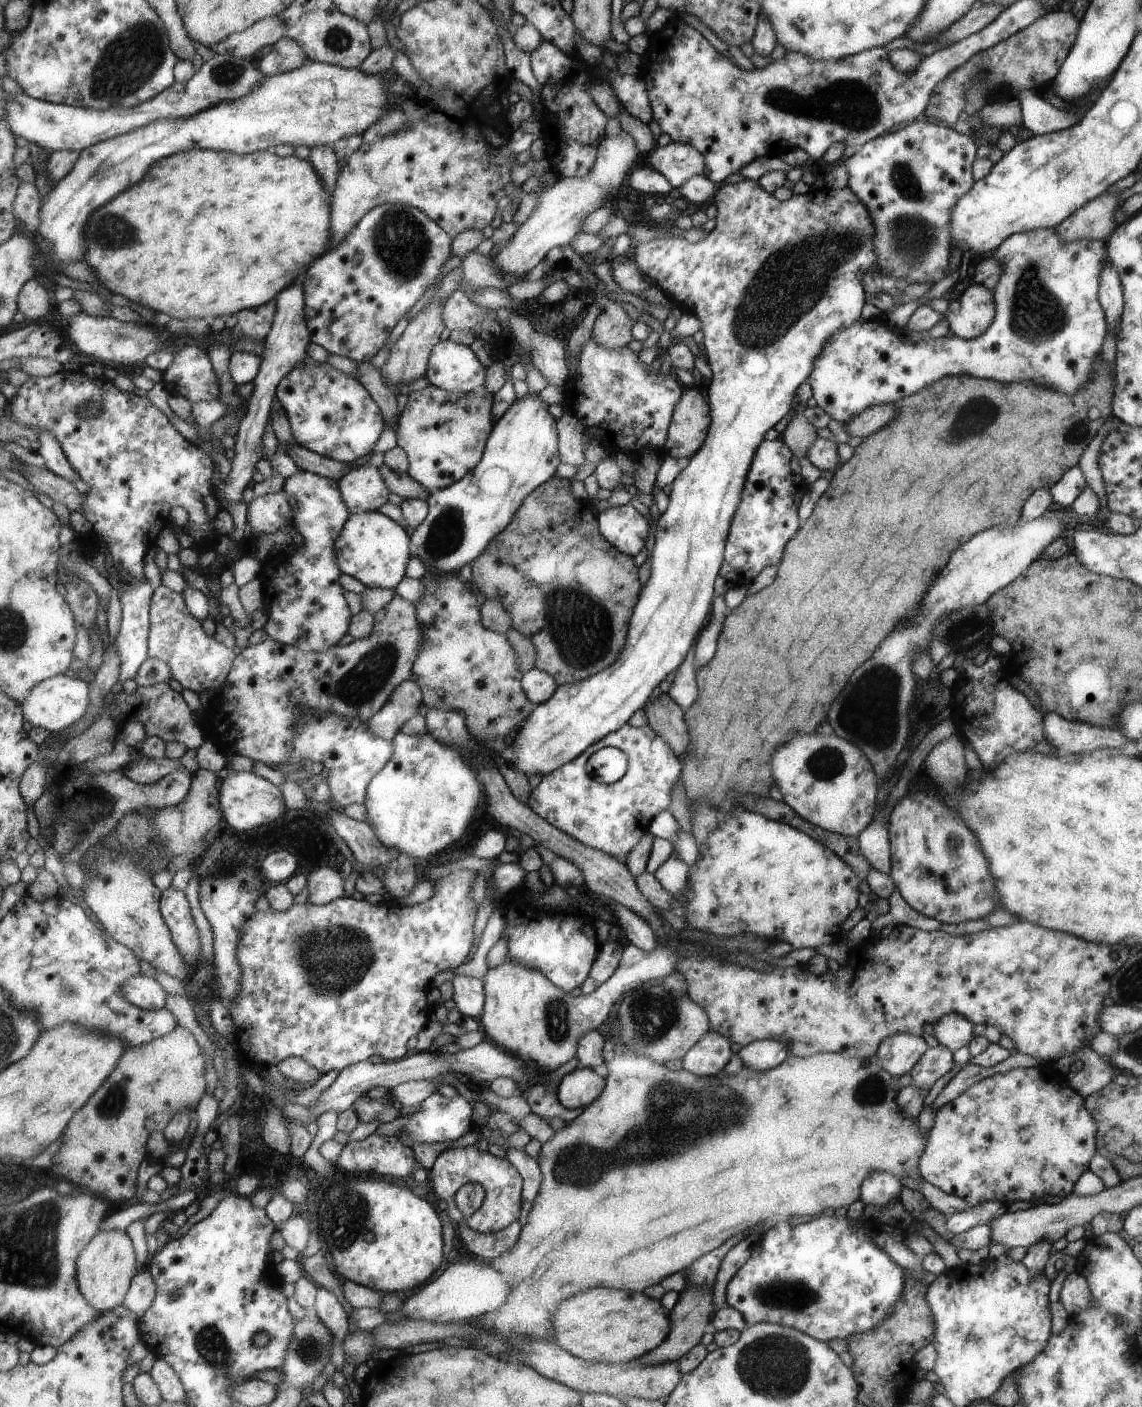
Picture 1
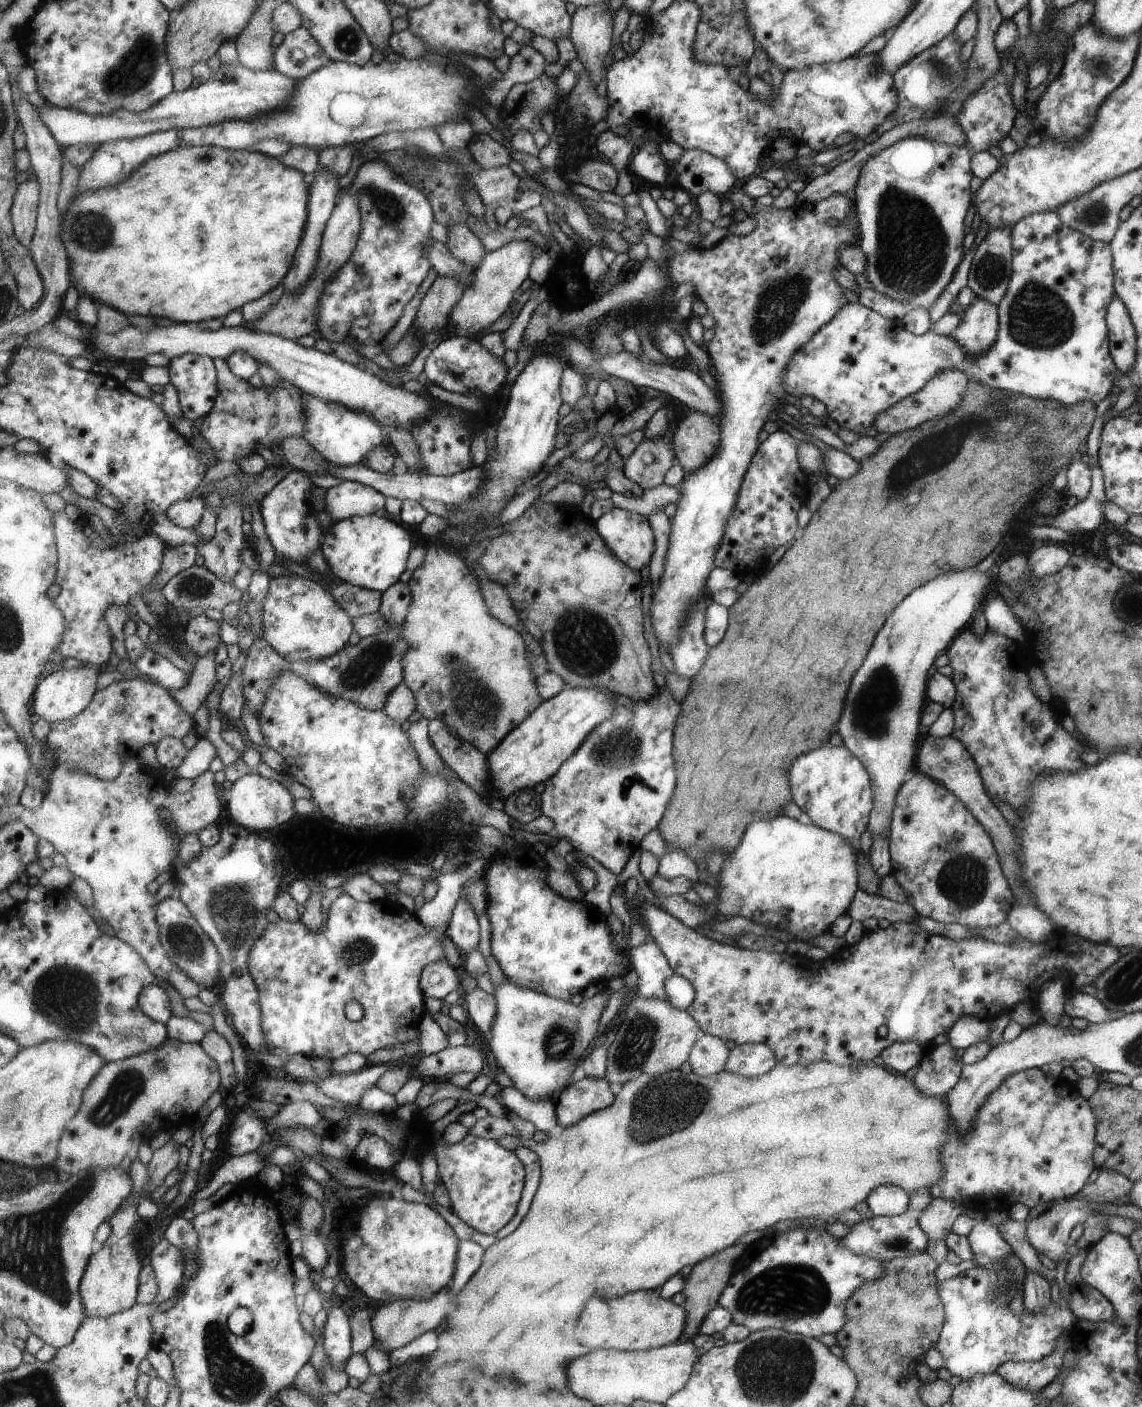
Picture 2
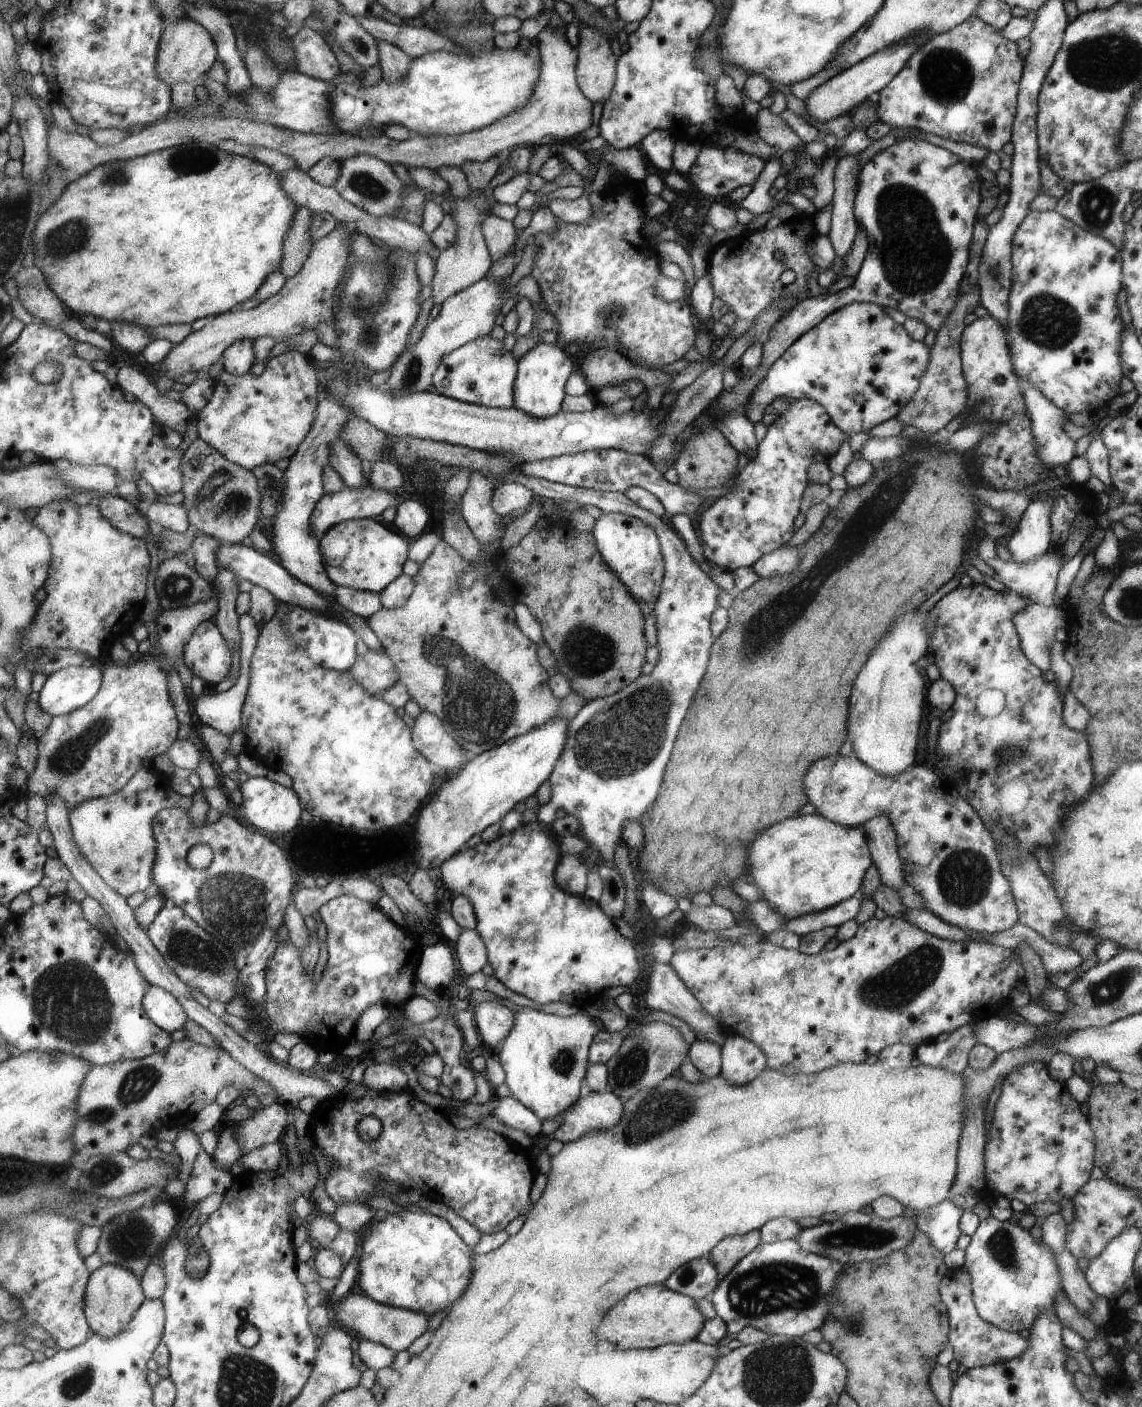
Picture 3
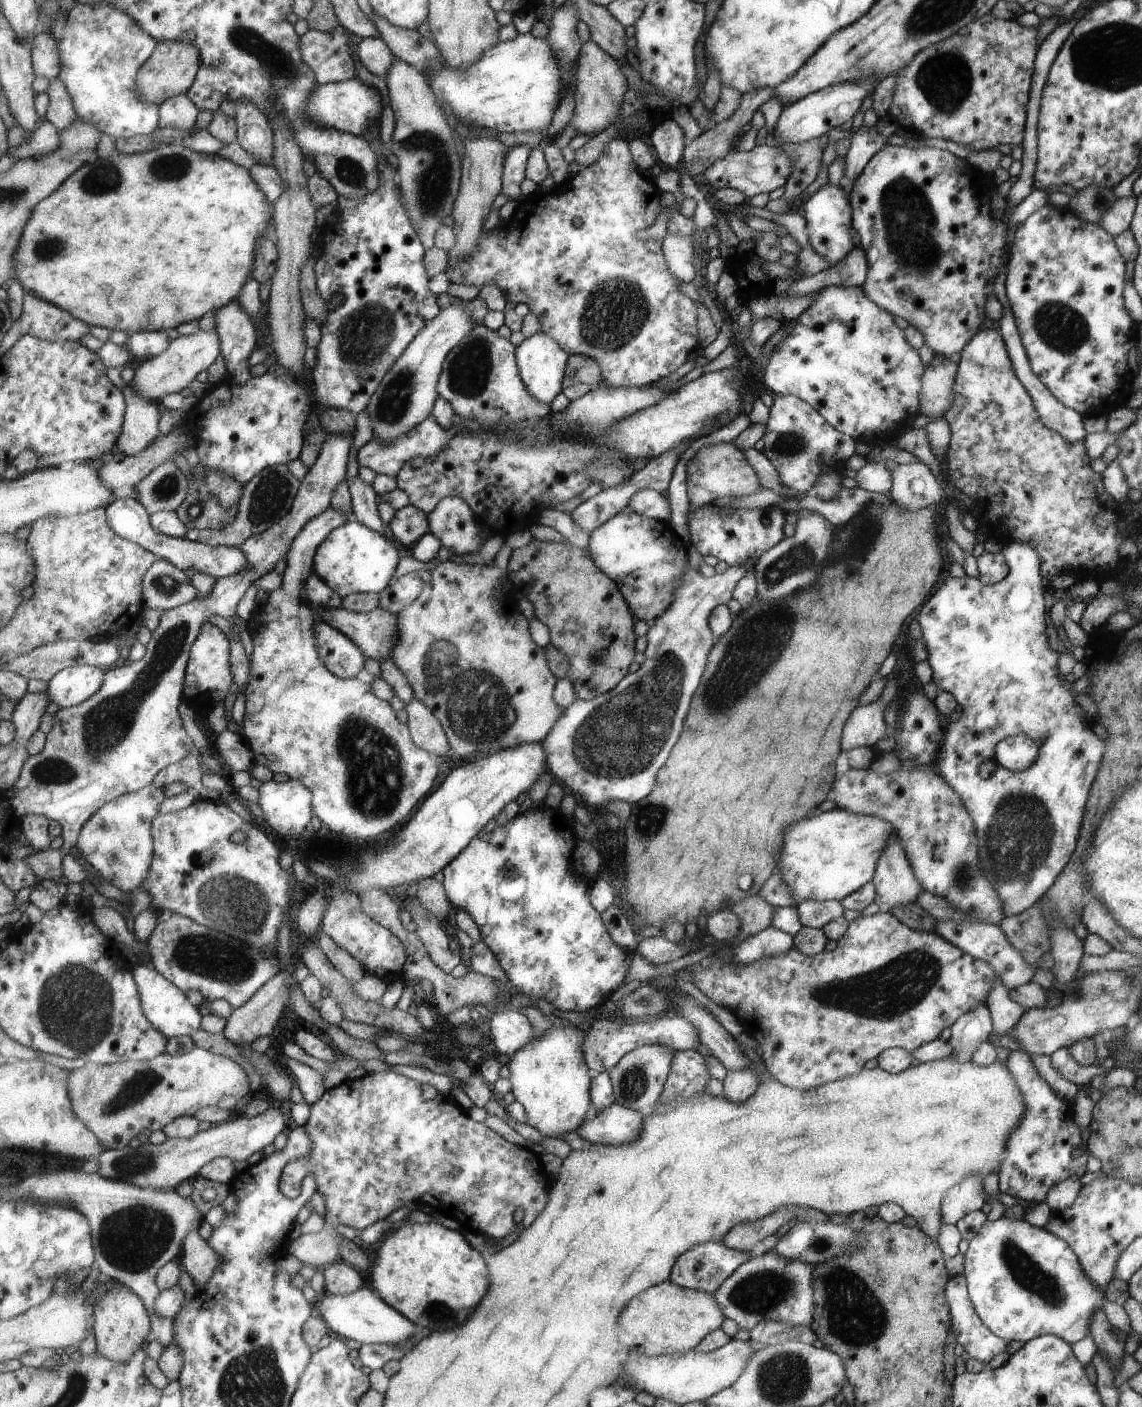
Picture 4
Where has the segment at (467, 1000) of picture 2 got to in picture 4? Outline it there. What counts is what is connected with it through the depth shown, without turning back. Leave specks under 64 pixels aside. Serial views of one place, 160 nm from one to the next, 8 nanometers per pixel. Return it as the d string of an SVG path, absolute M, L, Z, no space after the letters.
M510 1008L503 1012L493 1012L490 1031L498 1053L510 1057L515 1056L515 1052L519 1052L535 1038L531 1020L525 1014Z

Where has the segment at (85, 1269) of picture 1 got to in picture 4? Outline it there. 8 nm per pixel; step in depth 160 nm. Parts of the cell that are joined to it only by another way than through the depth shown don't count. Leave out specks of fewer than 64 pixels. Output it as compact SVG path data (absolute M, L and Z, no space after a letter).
M117 1281L117 1286L109 1294L101 1298L101 1303L97 1304L97 1321L95 1324L94 1335L96 1340L96 1349L103 1352L103 1356L109 1356L109 1360L115 1362L129 1362L141 1348L148 1346L153 1338L152 1316L141 1296L138 1296L133 1290Z

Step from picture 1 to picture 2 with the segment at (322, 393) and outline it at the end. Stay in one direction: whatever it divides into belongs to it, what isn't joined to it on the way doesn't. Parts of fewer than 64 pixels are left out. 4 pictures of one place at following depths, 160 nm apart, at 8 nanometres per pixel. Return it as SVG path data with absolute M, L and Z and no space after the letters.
M302 392L302 409L306 414L305 434L301 436L310 448L316 448L329 464L351 466L361 463L369 451L379 446L387 430L365 411L347 408L345 405L323 400Z

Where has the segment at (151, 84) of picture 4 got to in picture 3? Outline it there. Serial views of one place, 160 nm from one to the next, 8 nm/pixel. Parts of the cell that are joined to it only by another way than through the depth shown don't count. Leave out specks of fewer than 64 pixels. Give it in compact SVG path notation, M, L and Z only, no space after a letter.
M190 17L181 20L168 20L160 46L159 73L169 84L189 82L196 84L196 81L204 76L218 58L218 47L203 24L199 24Z

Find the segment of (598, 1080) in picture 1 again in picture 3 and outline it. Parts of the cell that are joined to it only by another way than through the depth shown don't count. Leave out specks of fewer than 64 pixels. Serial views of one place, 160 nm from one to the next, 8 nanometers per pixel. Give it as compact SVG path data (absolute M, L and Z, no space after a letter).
M591 1091L558 1117L558 1128L546 1139L557 1140L563 1144L579 1140L589 1130L617 1126L623 1116L625 1103L615 1092Z

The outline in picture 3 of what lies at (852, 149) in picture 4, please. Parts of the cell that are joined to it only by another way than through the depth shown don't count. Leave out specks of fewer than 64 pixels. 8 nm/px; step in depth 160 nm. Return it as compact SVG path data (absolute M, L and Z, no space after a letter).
M859 153L847 154L839 158L834 167L831 205L831 227L827 238L831 242L836 256L844 259L852 246L857 226L854 220L852 207L856 194L857 176L860 172L858 164Z

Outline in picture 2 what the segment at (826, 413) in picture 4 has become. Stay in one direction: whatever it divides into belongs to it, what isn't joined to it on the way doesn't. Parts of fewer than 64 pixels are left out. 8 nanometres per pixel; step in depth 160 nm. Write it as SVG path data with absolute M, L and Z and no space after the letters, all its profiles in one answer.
M1055 211L1039 212L1033 215L1024 216L1023 219L1012 226L1010 234L1011 240L1011 274L1007 283L1007 288L1003 298L996 304L999 309L999 330L996 334L996 339L985 354L980 354L978 357L969 357L967 353L955 342L951 336L941 336L931 332L924 332L922 335L914 335L905 330L900 323L889 323L884 316L877 314L872 309L865 308L861 303L847 303L843 304L841 310L837 310L836 314L823 324L800 350L793 354L787 370L783 376L783 386L787 390L787 394L803 398L810 396L816 398L819 402L825 405L827 414L830 418L837 422L839 428L851 430L855 434L861 434L872 426L873 420L876 416L884 411L887 407L891 407L898 400L904 399L906 396L912 395L914 392L920 391L924 384L929 379L935 378L941 371L954 368L965 373L969 381L977 381L984 384L988 388L1004 389L1019 395L1027 395L1033 399L1049 399L1061 404L1074 405L1085 401L1091 401L1097 404L1103 400L1107 394L1110 394L1111 384L1115 380L1115 366L1111 362L1111 350L1107 350L1108 328L1105 328L1105 308L1108 308L1109 301L1112 299L1114 287L1114 269L1112 268L1112 251L1108 244L1103 241L1090 240L1084 233L1080 233L1076 229L1072 229L1066 225L1060 217L1056 215Z

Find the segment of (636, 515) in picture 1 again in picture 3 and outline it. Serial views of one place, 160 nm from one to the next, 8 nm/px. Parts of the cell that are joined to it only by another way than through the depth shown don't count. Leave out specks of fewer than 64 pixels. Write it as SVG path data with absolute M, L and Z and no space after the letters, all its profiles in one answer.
M605 513L596 520L594 536L605 562L642 603L657 602L665 579L665 558L660 537L651 524L621 513Z

